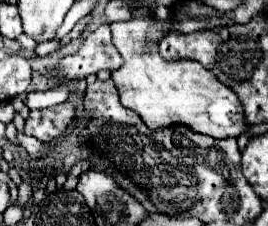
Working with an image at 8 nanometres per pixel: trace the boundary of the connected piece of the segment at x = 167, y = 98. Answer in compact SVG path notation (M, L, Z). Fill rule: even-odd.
M145 17L145 19L131 19L125 23L111 23L111 35L113 35L113 45L117 47L117 51L121 53L125 65L117 71L113 71L113 81L117 85L117 91L121 91L121 103L125 107L129 107L131 111L139 113L139 117L147 123L149 129L161 129L161 127L171 127L173 123L181 123L185 127L189 127L191 131L215 137L215 139L227 139L233 137L237 139L239 135L243 135L249 127L245 123L245 115L243 115L243 107L241 101L237 97L237 93L229 87L225 87L211 71L207 71L201 63L197 61L165 61L159 55L158 44L145 41L147 35L147 27L157 25L163 32L167 31L169 23L167 21L156 21L153 17Z

